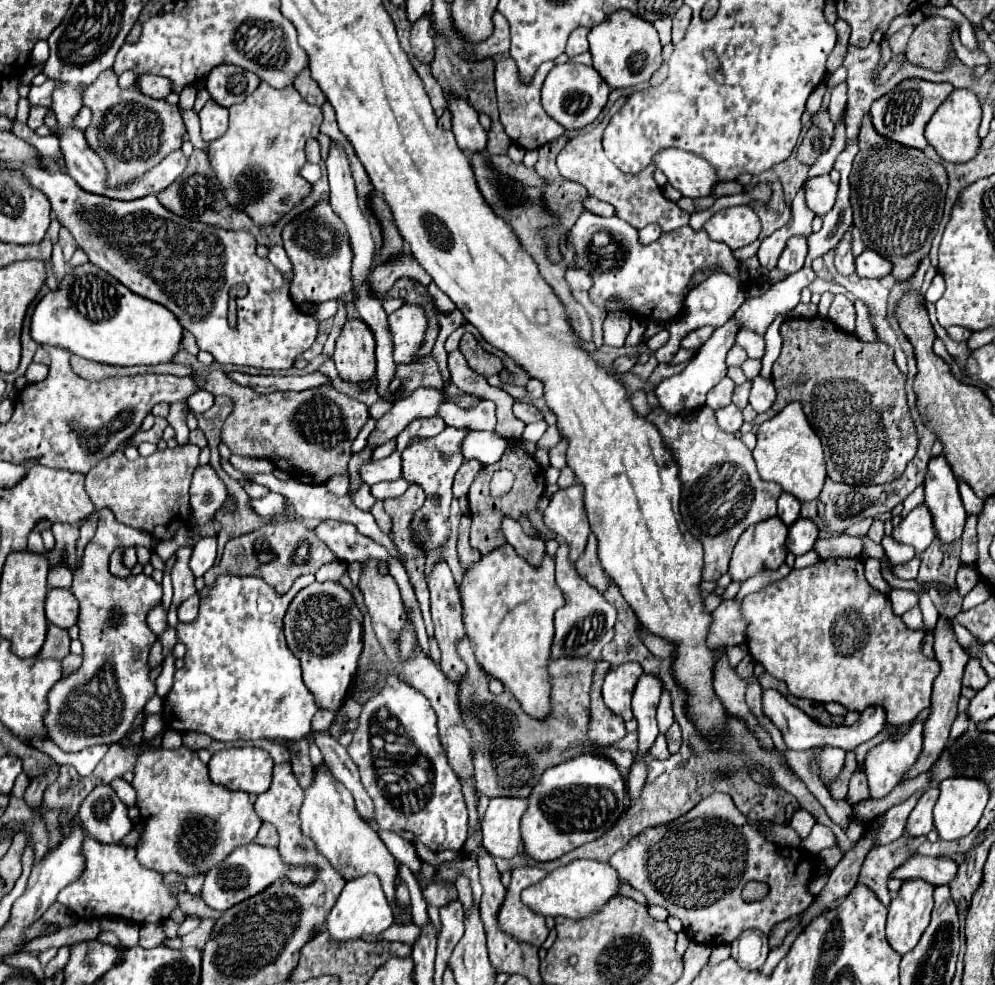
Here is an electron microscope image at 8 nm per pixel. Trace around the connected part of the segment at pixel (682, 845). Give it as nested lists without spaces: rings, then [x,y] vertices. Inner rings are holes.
[[[713,793],[705,797],[687,815],[677,819],[677,823],[645,829],[641,835],[631,839],[631,843],[619,849],[609,863],[619,873],[619,879],[641,891],[649,903],[661,905],[669,911],[669,915],[679,917],[683,921],[685,933],[695,943],[711,947],[717,947],[719,943],[729,945],[745,929],[759,929],[763,933],[769,933],[777,923],[805,911],[805,907],[809,907],[809,903],[813,901],[809,883],[817,865],[815,857],[803,847],[779,847],[759,835],[759,831],[747,823],[745,815],[735,807],[733,799],[727,793]],[[725,881],[731,881],[731,887],[727,887]],[[747,881],[765,881],[769,885],[767,897],[753,903],[743,901],[741,889]]]

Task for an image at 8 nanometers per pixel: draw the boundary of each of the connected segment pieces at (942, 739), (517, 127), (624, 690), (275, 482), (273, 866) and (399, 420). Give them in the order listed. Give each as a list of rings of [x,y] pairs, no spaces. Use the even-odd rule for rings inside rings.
[[[939,615],[939,621],[935,625],[933,637],[935,637],[935,655],[937,655],[937,661],[941,665],[941,673],[939,673],[939,677],[933,683],[933,701],[931,701],[933,709],[931,709],[931,715],[927,717],[927,721],[925,721],[925,743],[923,743],[921,759],[917,759],[917,763],[913,765],[913,771],[909,771],[907,777],[915,777],[915,775],[927,771],[933,765],[933,759],[937,759],[937,755],[945,749],[945,745],[949,741],[951,725],[953,725],[953,721],[957,717],[957,701],[959,701],[959,695],[961,695],[963,669],[965,669],[965,665],[969,661],[967,651],[959,645],[959,641],[957,641],[957,637],[953,633],[949,617]]]
[[[509,57],[509,59],[503,59],[495,65],[495,87],[497,87],[497,103],[499,103],[499,115],[501,115],[501,123],[503,123],[503,129],[505,133],[509,135],[509,139],[523,147],[523,149],[537,149],[557,137],[563,135],[563,127],[557,125],[541,107],[541,99],[539,99],[539,93],[541,93],[541,87],[543,87],[543,81],[547,77],[547,73],[551,71],[553,67],[553,61],[549,63],[543,63],[537,73],[533,75],[531,83],[525,83],[519,75],[519,69],[515,67],[515,61]]]
[[[637,661],[623,663],[617,667],[611,667],[603,683],[605,705],[625,719],[627,732],[637,731],[638,728],[637,721],[631,713],[631,695],[641,673],[643,669]]]
[[[221,458],[221,465],[223,470],[233,479],[243,483],[244,480],[248,479],[255,483],[265,485],[269,488],[271,492],[281,493],[281,495],[285,495],[291,503],[293,503],[293,507],[295,507],[295,513],[297,513],[297,517],[303,517],[303,519],[313,519],[313,521],[325,521],[325,519],[337,519],[337,521],[347,521],[347,523],[353,523],[355,527],[357,527],[357,531],[359,533],[363,533],[363,535],[367,535],[367,537],[371,537],[375,543],[379,543],[379,545],[383,545],[387,551],[389,551],[389,555],[391,557],[395,557],[397,561],[401,561],[401,553],[399,553],[399,549],[395,547],[395,543],[393,543],[393,539],[389,537],[389,535],[385,535],[379,527],[377,527],[377,523],[375,523],[375,519],[373,519],[373,515],[369,513],[369,511],[361,511],[361,509],[357,509],[355,505],[353,505],[353,501],[345,495],[345,497],[337,497],[337,495],[333,495],[325,485],[305,485],[305,483],[299,483],[297,479],[287,479],[287,481],[281,481],[277,479],[272,473],[271,474],[257,474],[257,475],[245,475],[240,471],[237,471],[228,461]]]
[[[249,843],[249,845],[237,847],[219,865],[209,869],[209,873],[205,875],[205,883],[203,883],[199,895],[211,909],[225,911],[231,905],[239,903],[241,899],[249,899],[249,895],[257,895],[257,891],[265,889],[269,883],[273,883],[275,879],[279,879],[283,875],[289,875],[293,879],[293,883],[301,883],[301,885],[313,881],[313,869],[285,867],[281,863],[281,857],[277,855],[277,849],[263,847],[263,845],[257,845],[257,843]]]
[[[417,389],[409,397],[395,401],[389,413],[385,413],[379,421],[375,431],[371,433],[369,441],[375,445],[383,445],[391,437],[397,437],[413,419],[417,417],[433,417],[437,415],[439,403],[447,401],[445,393],[439,389]]]

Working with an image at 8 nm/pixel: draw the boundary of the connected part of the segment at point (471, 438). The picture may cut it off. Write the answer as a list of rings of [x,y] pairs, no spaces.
[[[473,431],[471,435],[465,437],[463,443],[463,455],[465,459],[479,459],[483,465],[497,463],[509,449],[509,445],[521,445],[529,455],[535,453],[535,443],[527,439],[503,439],[495,431]]]

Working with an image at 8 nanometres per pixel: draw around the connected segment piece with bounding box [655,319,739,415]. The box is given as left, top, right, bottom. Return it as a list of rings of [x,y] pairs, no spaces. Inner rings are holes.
[[[729,319],[723,327],[715,329],[715,333],[699,347],[695,357],[689,361],[689,365],[679,373],[669,379],[663,379],[655,387],[655,395],[659,399],[659,407],[665,409],[669,415],[679,415],[683,411],[695,411],[705,407],[705,395],[727,375],[727,365],[725,365],[725,355],[735,343],[735,335],[739,331],[739,325],[735,319]]]

